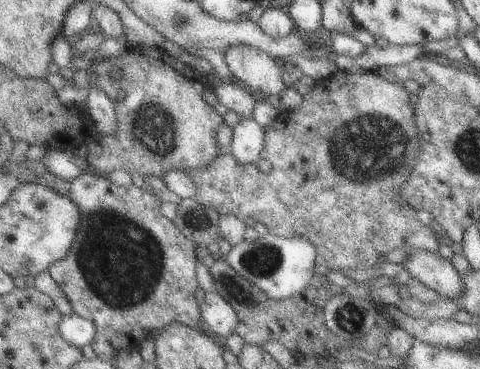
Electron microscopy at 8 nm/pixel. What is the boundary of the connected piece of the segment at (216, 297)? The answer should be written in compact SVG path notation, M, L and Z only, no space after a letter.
M216 290L206 293L205 300L200 303L200 315L209 332L220 341L232 335L238 327L236 312Z

